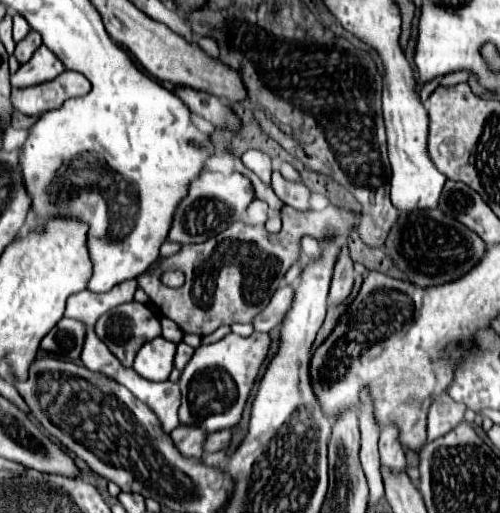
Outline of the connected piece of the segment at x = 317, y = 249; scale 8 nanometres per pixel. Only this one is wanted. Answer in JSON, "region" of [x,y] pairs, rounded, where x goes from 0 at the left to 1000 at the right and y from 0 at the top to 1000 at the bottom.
{"region":[[[610,460],[602,468],[602,487],[614,501],[638,501],[644,489],[638,472],[618,460]]]}

